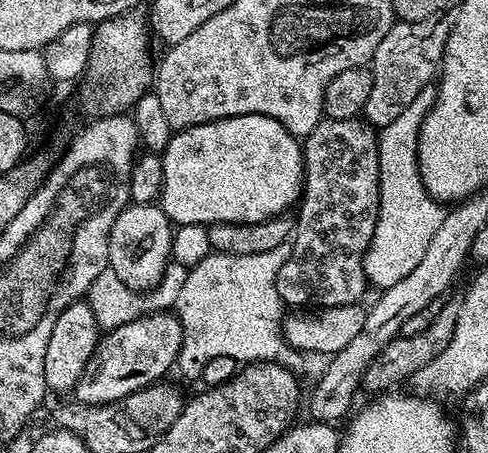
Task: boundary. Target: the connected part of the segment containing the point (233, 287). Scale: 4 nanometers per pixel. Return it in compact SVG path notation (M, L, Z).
M287 245L273 247L273 251L264 251L262 255L229 255L212 251L208 257L201 259L201 263L197 263L197 267L187 270L187 278L183 280L181 295L177 295L177 303L173 310L183 328L177 373L183 377L202 378L205 363L209 363L209 359L219 358L220 355L229 355L229 359L236 363L276 361L286 369L296 368L296 350L283 338L281 326L285 306L275 286L277 271L281 271L288 252Z

